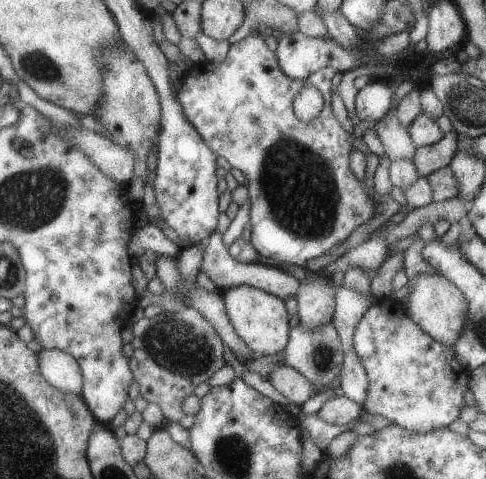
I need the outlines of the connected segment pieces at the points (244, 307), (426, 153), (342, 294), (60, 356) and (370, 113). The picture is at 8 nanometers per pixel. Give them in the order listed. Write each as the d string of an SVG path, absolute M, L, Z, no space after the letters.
M247 285L231 287L221 293L236 335L249 347L255 358L280 354L286 349L291 331L285 300Z
M452 130L440 142L428 147L418 147L413 164L420 176L428 177L432 172L448 167L458 153L459 135Z
M344 285L336 288L336 298L340 303L335 306L332 323L343 347L353 347L356 326L377 299L373 294L361 294Z
M40 349L39 368L49 384L63 392L81 395L83 377L78 362L66 352L57 349Z
M374 78L356 97L361 120L380 121L392 108L394 90L381 78Z

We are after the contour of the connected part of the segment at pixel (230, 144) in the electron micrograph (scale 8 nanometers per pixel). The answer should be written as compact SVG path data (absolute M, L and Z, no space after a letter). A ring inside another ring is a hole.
M248 34L244 40L232 44L227 53L227 58L223 62L208 62L206 64L193 64L183 76L182 84L177 92L177 100L179 101L183 116L187 122L195 129L195 132L204 140L204 143L210 148L211 152L218 157L224 157L232 168L238 169L244 173L248 183L246 186L249 191L249 203L252 207L250 210L250 224L252 225L251 244L253 248L264 256L266 259L277 264L299 265L305 266L309 260L324 255L327 251L332 251L338 244L344 243L347 238L352 235L352 232L360 225L369 222L369 219L374 213L375 200L369 196L369 190L374 189L373 178L377 166L379 165L379 157L372 154L370 148L366 146L362 139L356 138L350 132L346 132L340 122L336 120L336 116L332 113L332 90L331 79L337 74L331 67L325 67L317 72L311 73L306 79L289 78L278 65L278 60L275 52L272 52L266 45L264 38L261 35ZM310 85L320 90L325 101L325 106L318 119L304 123L296 118L293 112L293 101L298 95L298 92L304 87ZM355 150L360 150L367 161L367 180L360 181L354 177L350 169L350 154Z

